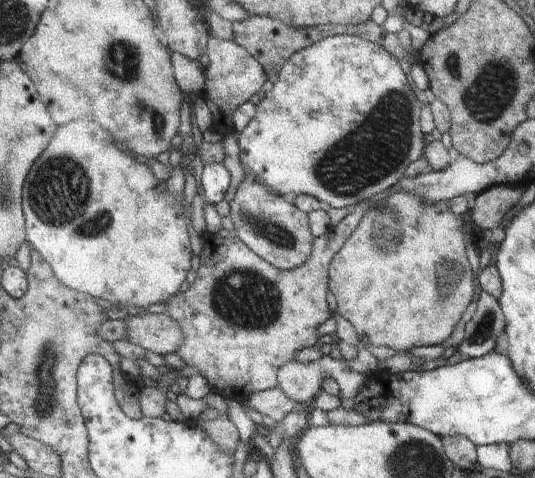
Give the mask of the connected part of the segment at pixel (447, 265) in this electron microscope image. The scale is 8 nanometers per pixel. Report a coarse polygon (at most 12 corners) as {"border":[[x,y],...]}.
{"border":[[388,193],[329,267],[360,342],[440,346],[474,291],[460,217]]}

